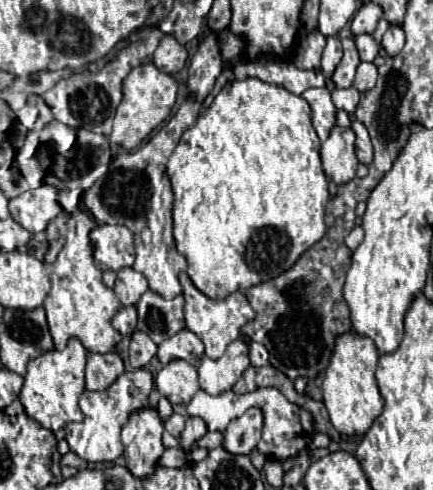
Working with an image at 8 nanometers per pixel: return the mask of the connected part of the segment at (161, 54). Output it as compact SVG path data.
M163 35L159 47L153 53L153 63L163 73L177 73L187 61L187 51L171 35Z

